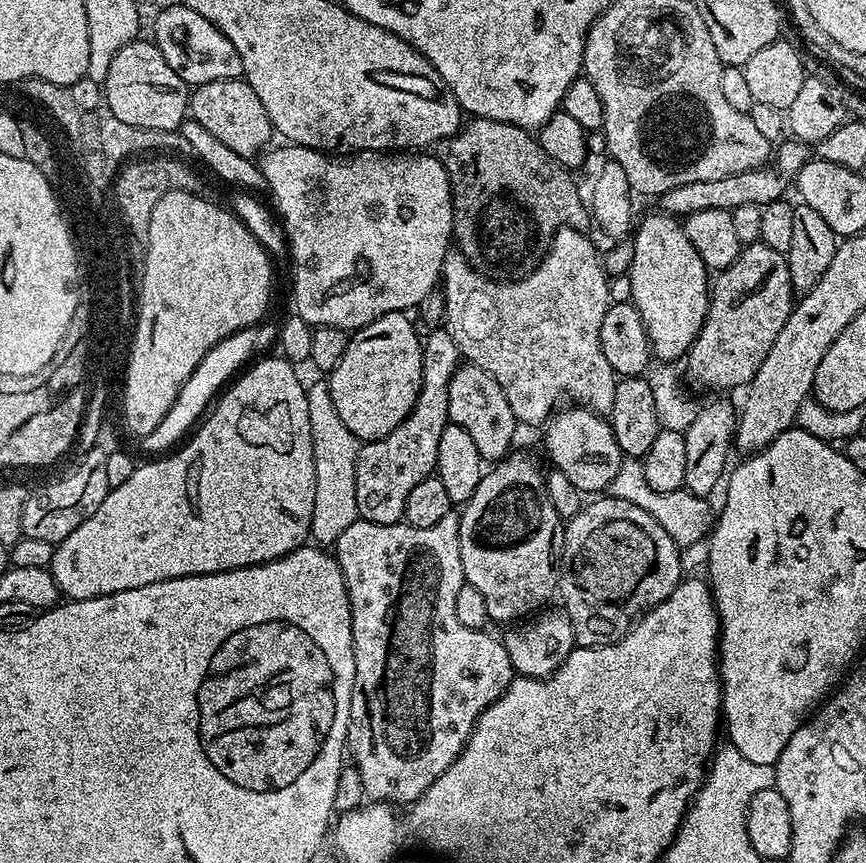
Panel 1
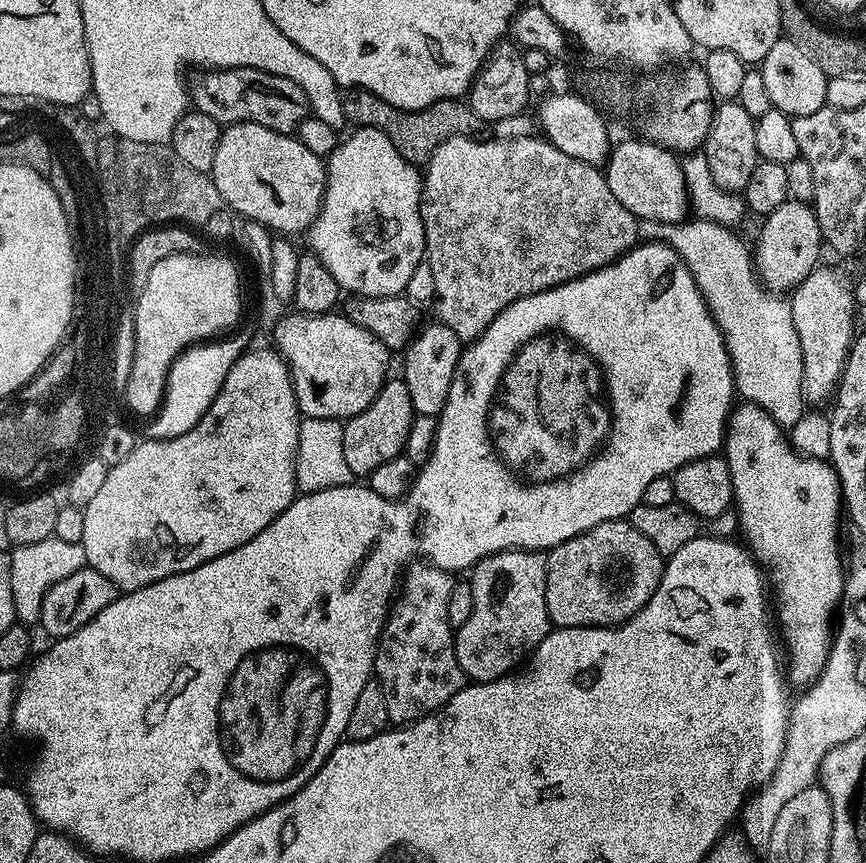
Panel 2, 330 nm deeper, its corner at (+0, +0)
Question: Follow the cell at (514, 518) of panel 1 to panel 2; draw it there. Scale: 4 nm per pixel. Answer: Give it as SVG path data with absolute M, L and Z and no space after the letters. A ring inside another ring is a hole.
M523 550L495 552L492 556L479 560L476 567L471 569L470 583L474 594L474 610L470 614L470 622L466 622L454 632L458 666L462 666L469 681L497 680L499 676L509 675L521 663L519 660L523 656L524 659L531 657L536 647L548 636L550 621L546 610L547 569L545 557L539 551Z

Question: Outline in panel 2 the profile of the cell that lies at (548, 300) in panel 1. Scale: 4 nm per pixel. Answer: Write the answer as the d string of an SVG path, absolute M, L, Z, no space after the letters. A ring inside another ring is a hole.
M533 134L528 137L514 138L513 140L497 140L488 138L480 140L471 136L455 136L442 146L433 150L428 157L426 167L422 172L424 190L422 193L422 211L424 213L424 251L426 253L426 268L432 271L432 288L436 291L436 312L439 323L450 326L454 334L462 342L471 342L484 335L486 326L494 320L496 315L518 298L536 294L547 288L553 288L559 284L570 282L579 276L585 276L587 272L593 272L595 268L604 268L614 263L619 256L635 248L638 243L638 221L614 193L606 182L603 171L595 164L578 162L578 158L570 158L570 154L562 154L558 146L554 146L549 140Z

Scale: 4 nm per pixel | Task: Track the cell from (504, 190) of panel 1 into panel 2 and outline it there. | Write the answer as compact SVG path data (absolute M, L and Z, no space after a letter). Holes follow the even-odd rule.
M352 90L344 96L344 119L352 126L382 130L386 138L394 142L394 150L398 150L402 158L417 166L427 165L428 157L434 149L442 146L442 142L455 136L475 137L479 133L476 131L482 128L478 114L474 114L474 110L459 99L439 100L426 106L421 112L404 112L363 90Z

